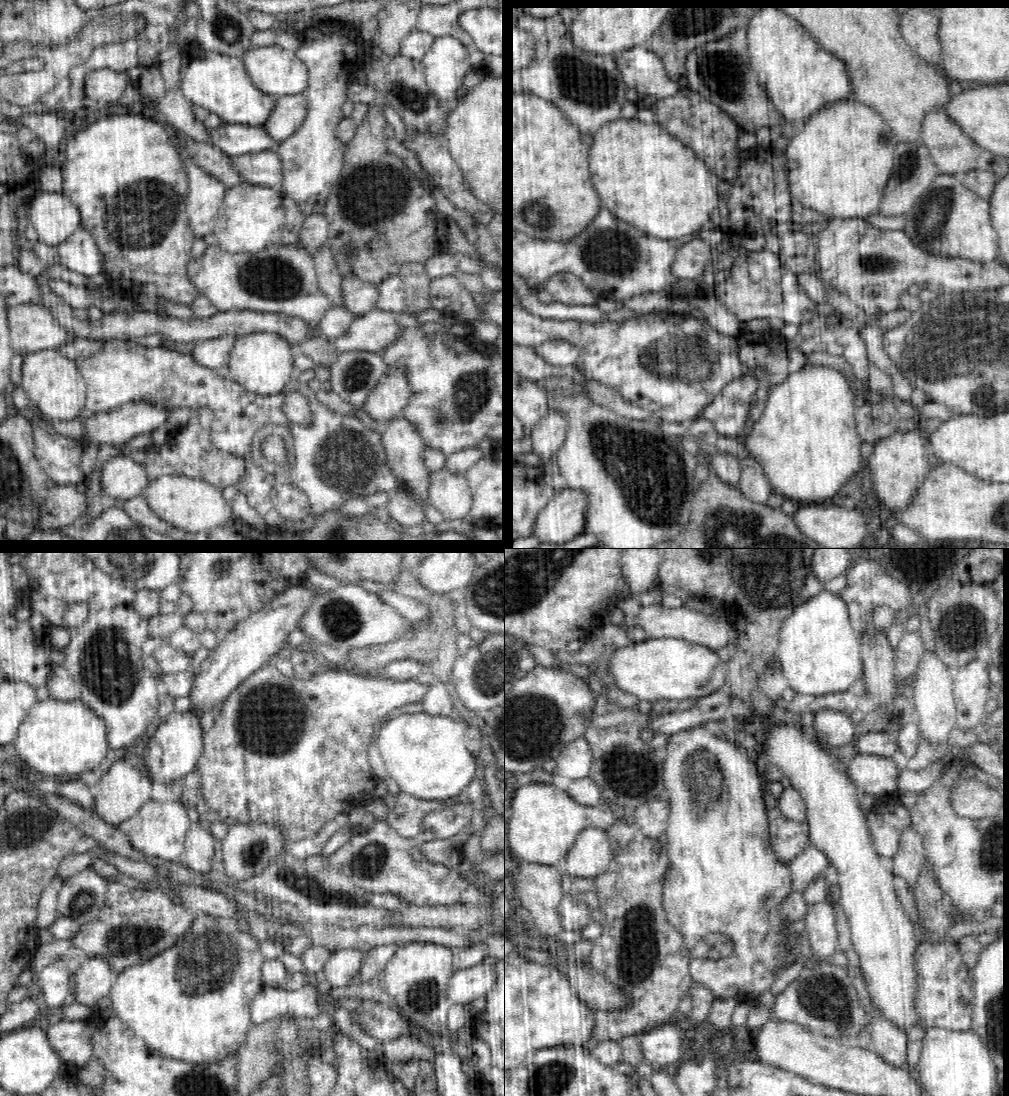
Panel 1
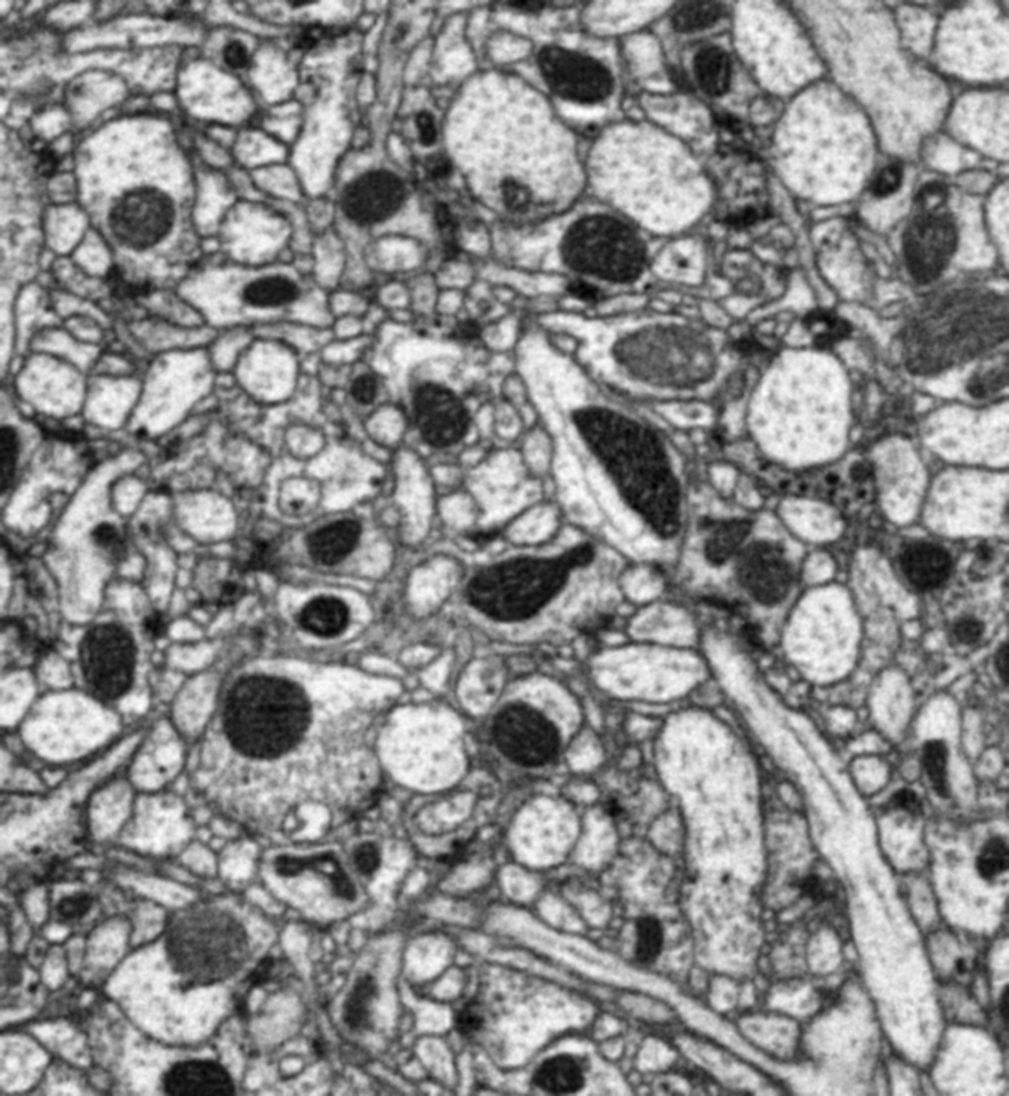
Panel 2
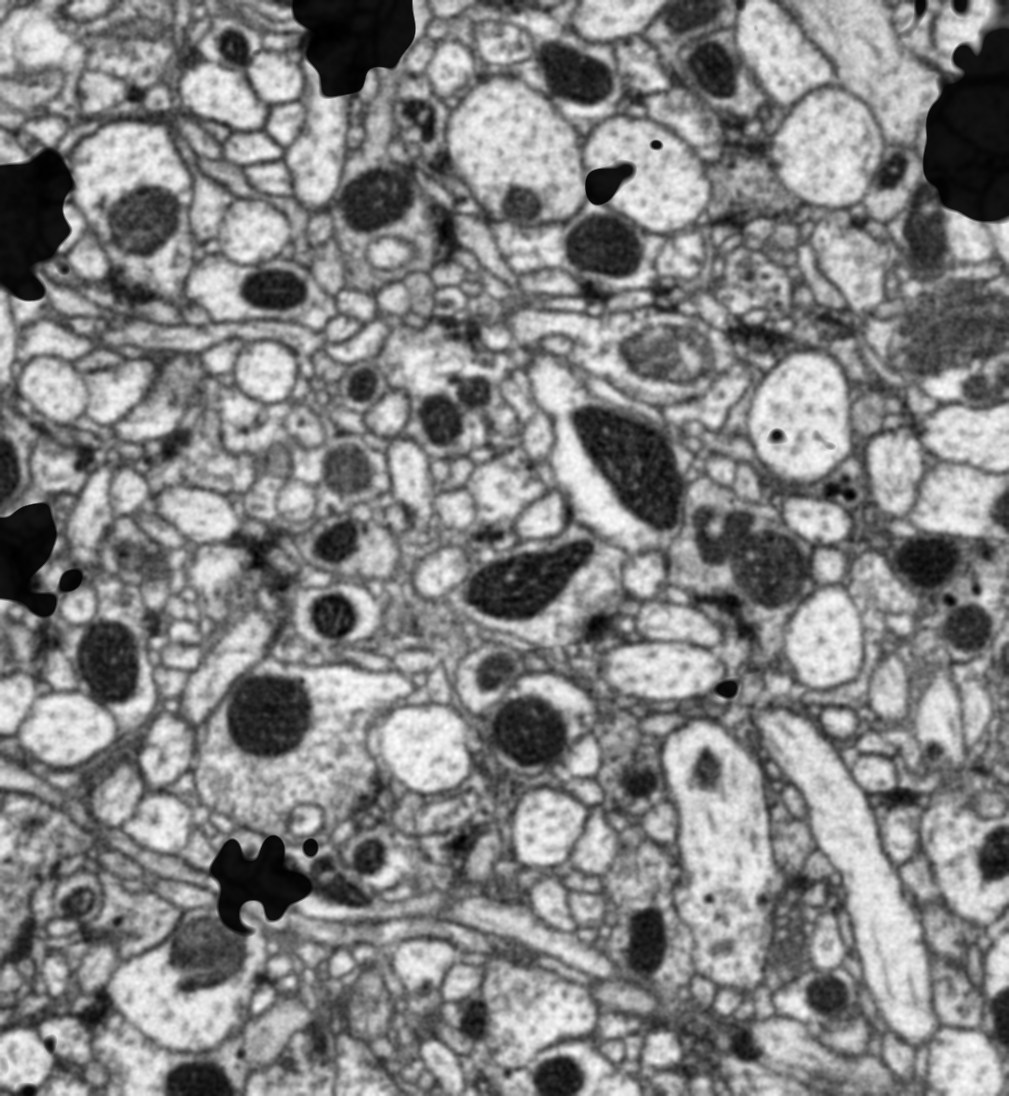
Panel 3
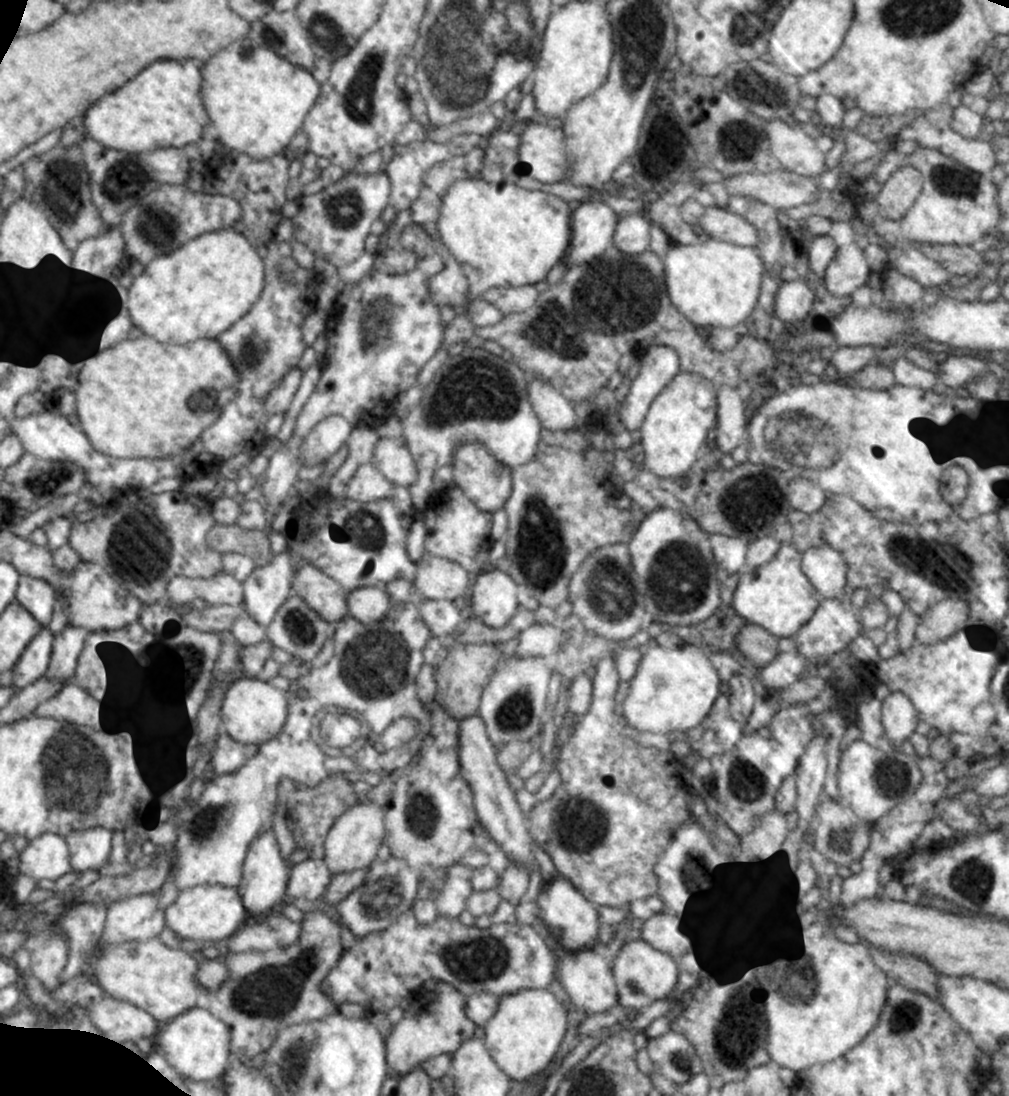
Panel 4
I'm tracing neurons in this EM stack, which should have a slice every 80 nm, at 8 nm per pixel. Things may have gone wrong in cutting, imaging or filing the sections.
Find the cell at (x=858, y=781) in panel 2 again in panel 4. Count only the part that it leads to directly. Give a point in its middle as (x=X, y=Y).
(x=848, y=270)

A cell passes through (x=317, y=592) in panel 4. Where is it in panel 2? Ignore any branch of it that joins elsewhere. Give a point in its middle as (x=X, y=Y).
(x=387, y=426)

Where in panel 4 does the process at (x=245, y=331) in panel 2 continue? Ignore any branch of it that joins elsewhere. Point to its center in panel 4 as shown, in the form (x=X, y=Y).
(x=227, y=754)

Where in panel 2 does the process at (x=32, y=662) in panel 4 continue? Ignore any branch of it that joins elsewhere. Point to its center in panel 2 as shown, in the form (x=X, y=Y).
(x=256, y=148)

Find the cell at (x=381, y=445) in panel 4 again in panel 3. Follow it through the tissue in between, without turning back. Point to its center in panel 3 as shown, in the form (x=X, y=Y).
(x=538, y=437)

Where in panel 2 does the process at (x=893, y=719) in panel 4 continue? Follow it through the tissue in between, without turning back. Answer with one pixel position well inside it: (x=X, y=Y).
(x=450, y=985)

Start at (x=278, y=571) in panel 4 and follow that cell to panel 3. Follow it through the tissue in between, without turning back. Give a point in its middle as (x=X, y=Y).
(x=369, y=341)

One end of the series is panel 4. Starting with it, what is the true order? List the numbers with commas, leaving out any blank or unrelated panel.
4, 1, 3, 2

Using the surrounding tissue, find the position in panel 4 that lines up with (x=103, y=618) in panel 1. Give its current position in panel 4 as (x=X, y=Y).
(x=426, y=946)

